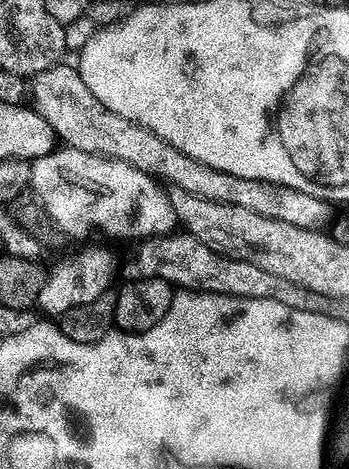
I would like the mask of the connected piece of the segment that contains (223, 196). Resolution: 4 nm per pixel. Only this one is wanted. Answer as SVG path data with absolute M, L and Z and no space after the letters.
M66 64L52 65L48 70L33 76L30 81L30 97L31 100L36 100L35 108L48 120L55 136L64 140L61 142L67 148L96 153L99 157L113 157L122 163L130 163L130 167L138 167L138 171L149 173L161 183L177 185L182 191L200 200L246 207L247 210L269 219L282 220L298 227L310 229L317 224L316 221L331 219L333 206L325 198L310 195L308 190L295 184L279 185L258 179L242 179L238 175L230 175L226 171L218 171L214 167L204 165L190 155L178 151L154 131L98 103L90 87L82 83L79 68L72 66L71 69Z

